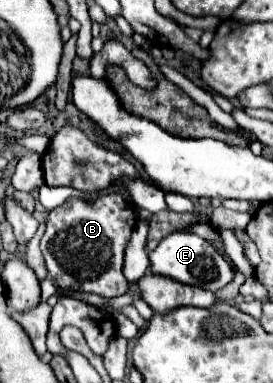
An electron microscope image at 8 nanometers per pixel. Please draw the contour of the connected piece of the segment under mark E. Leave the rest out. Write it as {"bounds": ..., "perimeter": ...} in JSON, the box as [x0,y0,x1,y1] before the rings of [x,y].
{"bounds":[150,231,234,293],"perimeter":[[[176,231],[164,237],[158,243],[158,247],[150,253],[150,263],[152,263],[152,271],[158,275],[166,275],[178,279],[180,283],[202,287],[214,293],[234,279],[230,263],[208,241],[194,235],[192,231]]]}

